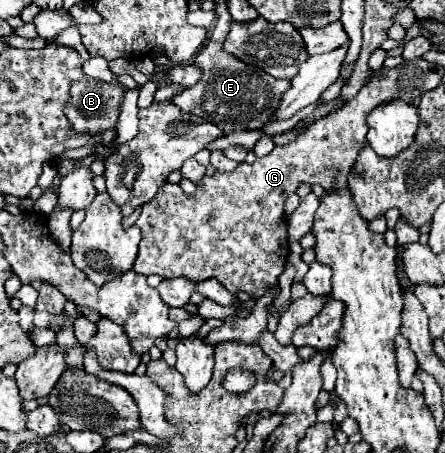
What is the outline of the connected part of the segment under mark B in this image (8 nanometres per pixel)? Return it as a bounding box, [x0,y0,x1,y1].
[65,77,123,133]

